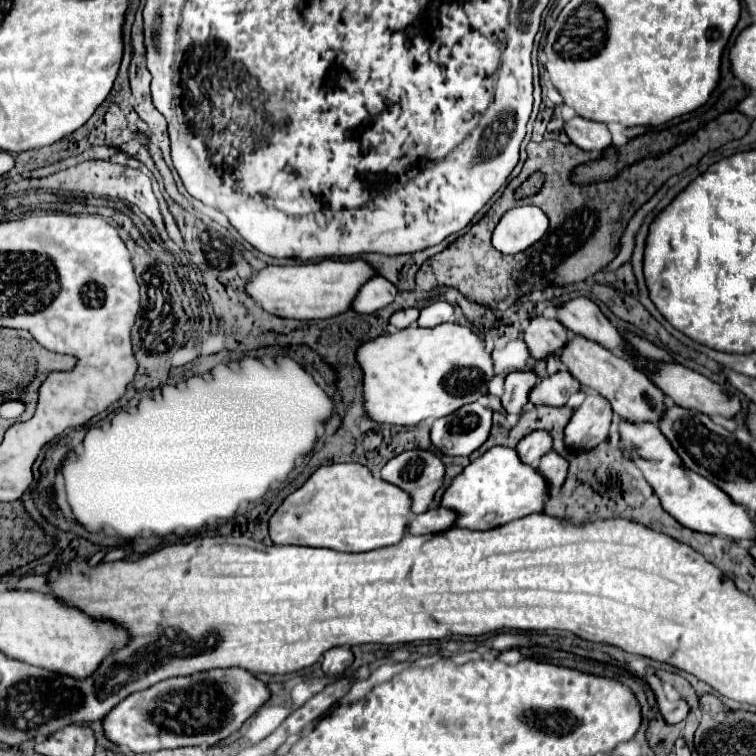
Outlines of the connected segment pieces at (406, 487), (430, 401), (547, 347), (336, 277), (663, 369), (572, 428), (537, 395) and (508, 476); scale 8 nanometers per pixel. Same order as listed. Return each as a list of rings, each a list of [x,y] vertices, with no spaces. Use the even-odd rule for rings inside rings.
[[[422,449],[404,451],[390,459],[382,469],[382,479],[400,487],[412,497],[412,515],[424,513],[444,481],[442,461]]]
[[[442,323],[432,329],[406,327],[396,333],[380,335],[356,349],[356,363],[364,375],[364,413],[368,419],[388,425],[418,425],[426,419],[446,417],[462,405],[482,397],[488,391],[488,381],[494,377],[492,357],[484,351],[478,333],[456,323]]]
[[[536,317],[524,331],[524,341],[534,359],[548,359],[550,355],[564,349],[568,343],[568,331],[560,321]]]
[[[324,259],[320,263],[302,263],[292,267],[266,265],[256,271],[246,285],[246,293],[258,301],[258,305],[286,319],[328,319],[348,311],[352,299],[356,297],[360,285],[374,277],[374,269],[364,261],[332,261]],[[358,277],[358,283],[356,283]]]
[[[656,361],[654,365],[656,365],[656,369],[660,369],[660,373],[648,373],[648,369],[644,369],[644,375],[646,375],[652,383],[656,383],[656,387],[658,387],[666,397],[670,397],[676,405],[686,407],[686,409],[694,409],[694,411],[700,411],[700,413],[706,413],[706,415],[718,413],[718,415],[722,415],[722,417],[726,417],[726,419],[734,417],[734,415],[740,411],[740,401],[738,401],[738,397],[726,395],[726,393],[722,391],[722,387],[716,385],[716,383],[712,383],[708,377],[704,377],[704,375],[700,375],[700,373],[696,373],[696,371],[690,371],[690,369],[686,369],[686,367],[678,365],[678,363],[664,365],[662,361]]]
[[[586,395],[584,403],[578,407],[578,411],[572,415],[570,423],[564,429],[564,443],[574,451],[592,451],[598,443],[606,441],[608,429],[612,421],[612,407],[610,403],[600,395]]]
[[[558,371],[546,379],[542,379],[532,391],[530,401],[534,405],[548,405],[548,407],[564,407],[572,393],[582,389],[580,381],[576,381],[568,371]]]
[[[496,445],[492,449],[488,449],[482,457],[474,459],[468,467],[462,469],[460,475],[456,475],[452,479],[452,483],[448,485],[448,489],[444,491],[442,499],[440,499],[440,507],[444,509],[452,509],[456,513],[456,525],[454,527],[466,527],[466,529],[474,529],[474,531],[486,531],[486,529],[494,529],[500,525],[510,523],[512,519],[542,511],[544,503],[548,499],[548,485],[544,481],[542,475],[538,475],[538,471],[530,465],[524,465],[518,457],[516,451],[504,445]]]

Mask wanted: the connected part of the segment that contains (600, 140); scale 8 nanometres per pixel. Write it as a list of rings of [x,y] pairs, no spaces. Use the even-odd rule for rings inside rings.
[[[572,117],[564,125],[564,131],[566,131],[568,139],[584,151],[602,151],[612,145],[612,137],[610,137],[610,131],[606,129],[606,125],[588,121],[584,117]]]

